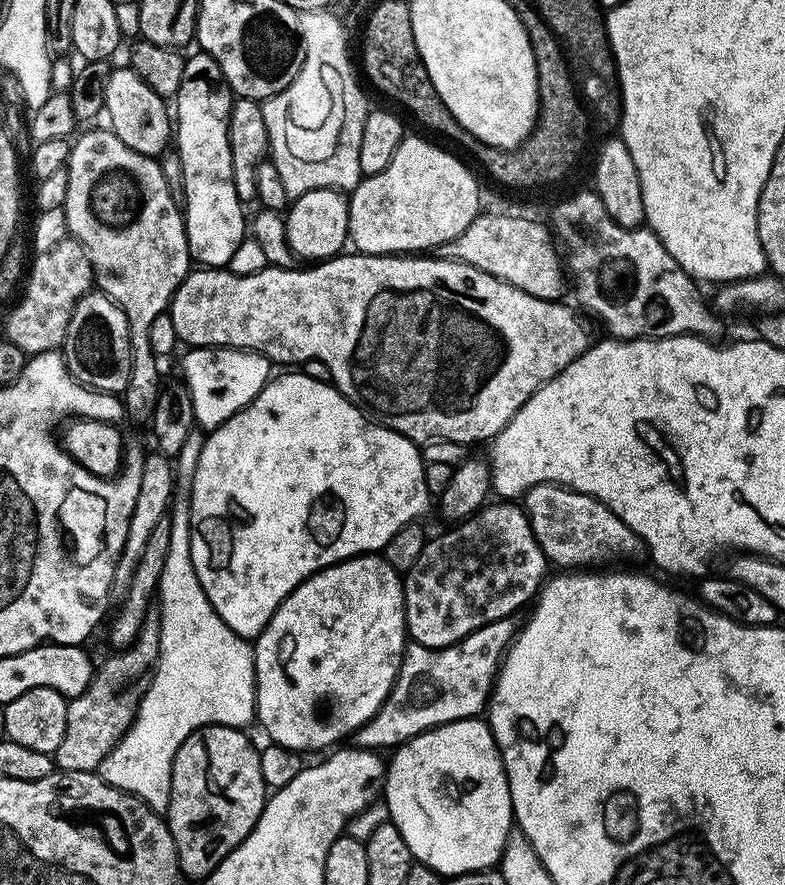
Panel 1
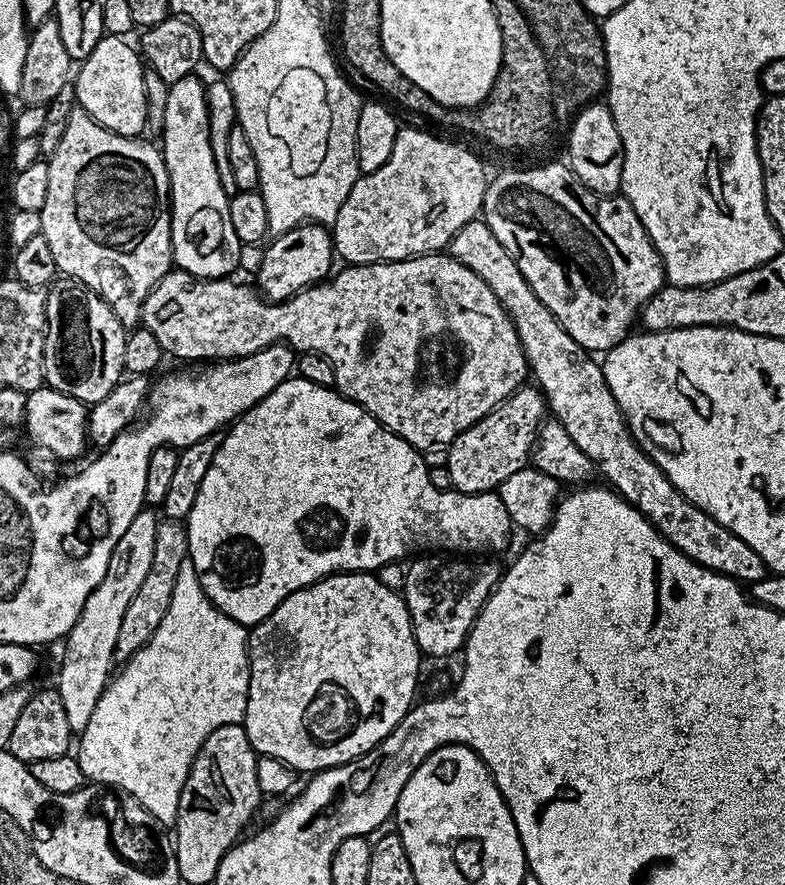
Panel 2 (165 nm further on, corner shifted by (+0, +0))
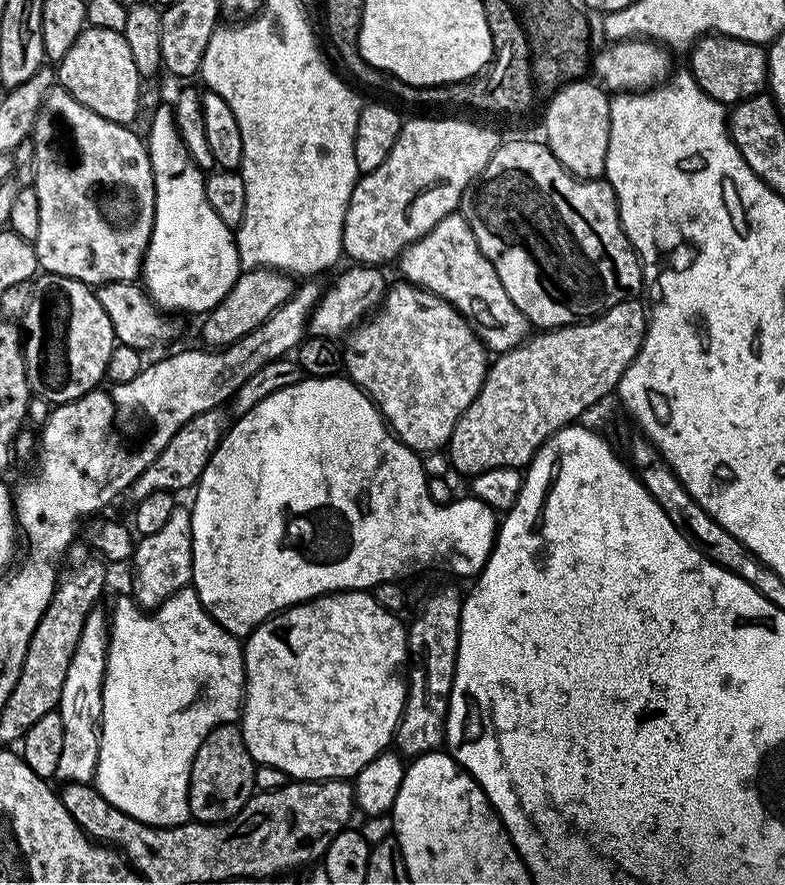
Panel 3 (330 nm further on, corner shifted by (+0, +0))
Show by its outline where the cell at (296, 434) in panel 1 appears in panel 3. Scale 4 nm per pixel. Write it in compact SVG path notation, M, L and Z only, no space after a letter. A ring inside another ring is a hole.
M343 375L330 378L305 378L286 390L278 390L254 410L239 417L220 439L220 446L212 452L206 470L195 485L196 501L190 504L192 514L192 583L196 596L202 606L226 631L237 638L247 637L248 633L293 604L302 604L305 600L315 600L317 596L327 596L329 592L350 592L353 590L371 590L382 582L399 581L400 576L408 576L415 568L449 568L460 576L475 578L486 566L496 544L498 527L497 513L477 500L475 496L465 495L465 500L452 499L449 504L439 504L428 493L428 476L420 465L421 457L411 448L396 439L376 404L363 392L353 380Z

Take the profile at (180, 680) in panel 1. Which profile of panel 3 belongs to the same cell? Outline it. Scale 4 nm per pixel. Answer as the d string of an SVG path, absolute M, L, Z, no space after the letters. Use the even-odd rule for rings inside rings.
M189 586L178 590L161 608L145 610L124 594L110 608L110 627L108 630L108 661L104 671L104 689L102 690L102 718L100 719L100 745L98 746L98 766L94 777L94 787L110 802L110 806L118 806L130 818L143 824L155 824L158 828L173 828L175 824L189 823L188 787L190 774L194 766L194 758L198 754L198 746L213 732L219 724L236 724L242 716L244 702L244 650L241 641L226 631L216 619L202 606L196 596L195 588Z

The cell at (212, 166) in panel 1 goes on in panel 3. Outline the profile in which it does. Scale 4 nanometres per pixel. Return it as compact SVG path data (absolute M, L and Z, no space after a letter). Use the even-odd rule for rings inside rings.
M161 106L151 113L150 120L152 122L148 126L148 136L146 132L146 143L148 146L148 157L150 158L150 166L154 174L154 190L156 191L156 217L154 218L154 230L150 234L150 242L148 249L144 255L144 266L142 269L142 284L147 294L160 309L168 314L180 314L176 312L201 312L207 314L213 308L218 306L218 302L222 302L222 298L226 298L226 294L234 286L234 282L240 277L241 266L238 258L238 250L236 249L236 237L233 229L226 226L226 222L222 222L222 218L218 218L218 214L214 214L214 210L210 206L210 202L206 198L206 190L204 182L205 173L200 171L200 167L194 162L194 158L190 154L190 150L186 150L186 146L182 142L182 138L178 134L178 126L174 122L174 114L171 107Z

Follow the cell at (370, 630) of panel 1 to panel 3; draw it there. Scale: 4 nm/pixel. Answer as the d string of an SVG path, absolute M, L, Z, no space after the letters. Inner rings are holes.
M353 590L350 592L329 592L327 596L317 596L315 600L305 600L302 604L293 604L290 608L285 608L284 611L276 613L274 616L269 616L264 623L257 626L252 632L248 633L243 641L242 647L244 650L244 702L242 705L242 731L244 733L244 744L248 747L248 753L252 756L253 761L257 765L269 764L278 770L282 770L293 781L299 782L302 780L343 780L345 778L356 777L367 764L370 763L381 752L385 751L393 743L396 735L396 725L400 722L400 716L404 713L404 697L406 695L406 676L405 668L409 663L408 658L408 630L405 621L400 621L401 617L395 612L386 610L386 606L378 606L376 599L372 597L371 591L368 590Z

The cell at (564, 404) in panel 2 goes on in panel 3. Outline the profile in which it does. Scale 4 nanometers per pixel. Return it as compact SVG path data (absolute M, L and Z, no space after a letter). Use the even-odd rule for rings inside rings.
M459 211L451 212L434 230L405 248L398 257L400 272L409 284L416 284L435 296L450 302L475 327L489 353L509 352L528 339L530 325L528 319L510 302L506 286L498 278L494 266L484 257L466 218Z

